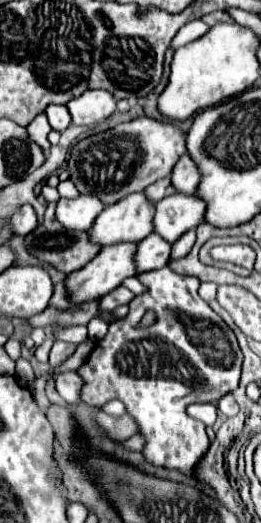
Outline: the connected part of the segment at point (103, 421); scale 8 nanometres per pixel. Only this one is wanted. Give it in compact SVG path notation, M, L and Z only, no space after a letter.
M100 411L96 419L98 419L100 425L110 425L110 437L116 439L116 441L126 441L126 439L130 439L132 435L140 433L140 429L134 425L136 421L134 421L130 415L122 415L122 417L114 419L114 417L106 415L104 411Z

